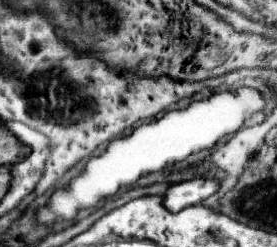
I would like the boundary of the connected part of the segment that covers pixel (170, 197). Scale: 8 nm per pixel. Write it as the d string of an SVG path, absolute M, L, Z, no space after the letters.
M193 178L193 180L173 184L171 188L167 188L163 196L163 206L169 212L179 212L187 206L199 204L201 200L209 198L211 194L217 192L217 188L219 184L215 180L203 180L203 178Z

